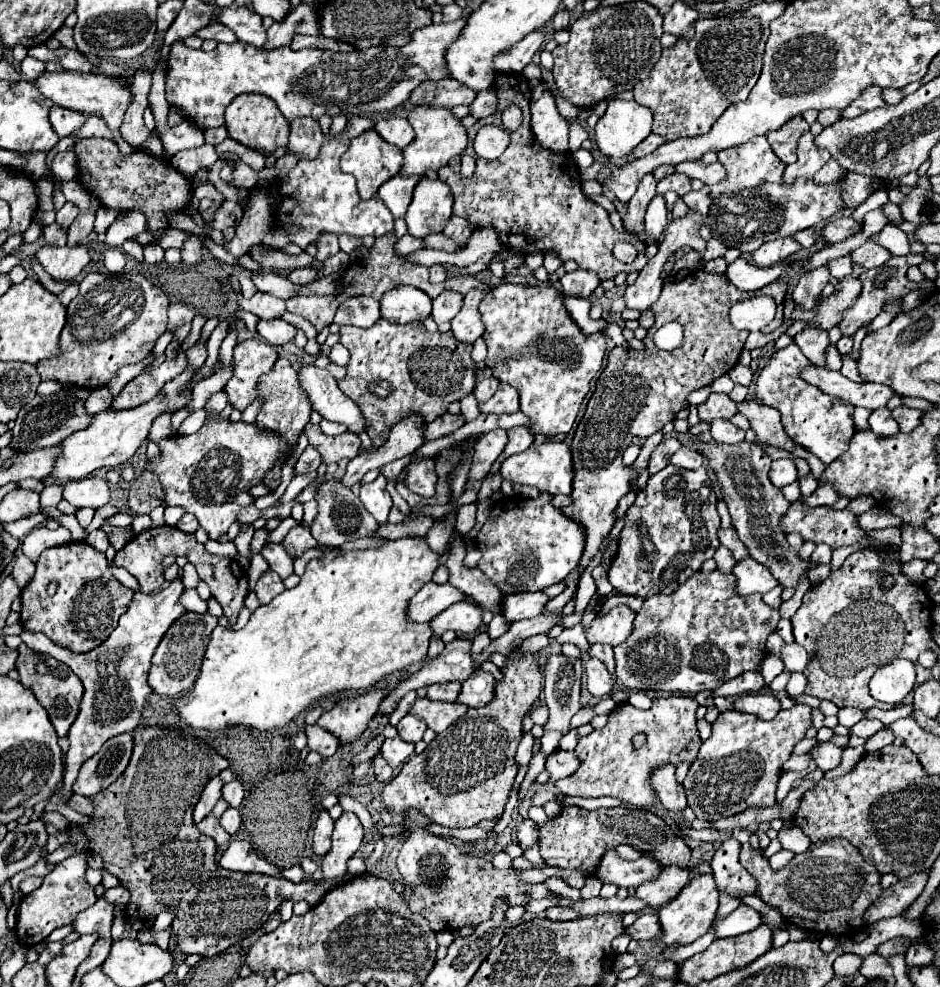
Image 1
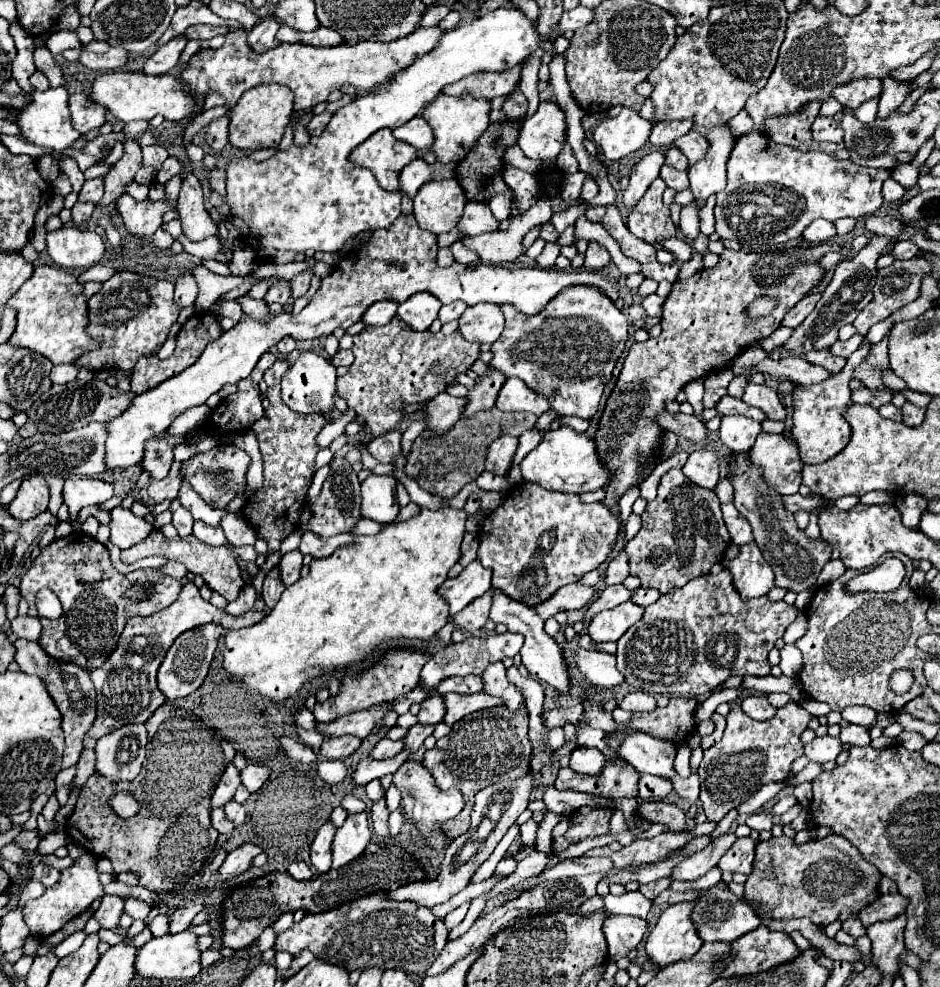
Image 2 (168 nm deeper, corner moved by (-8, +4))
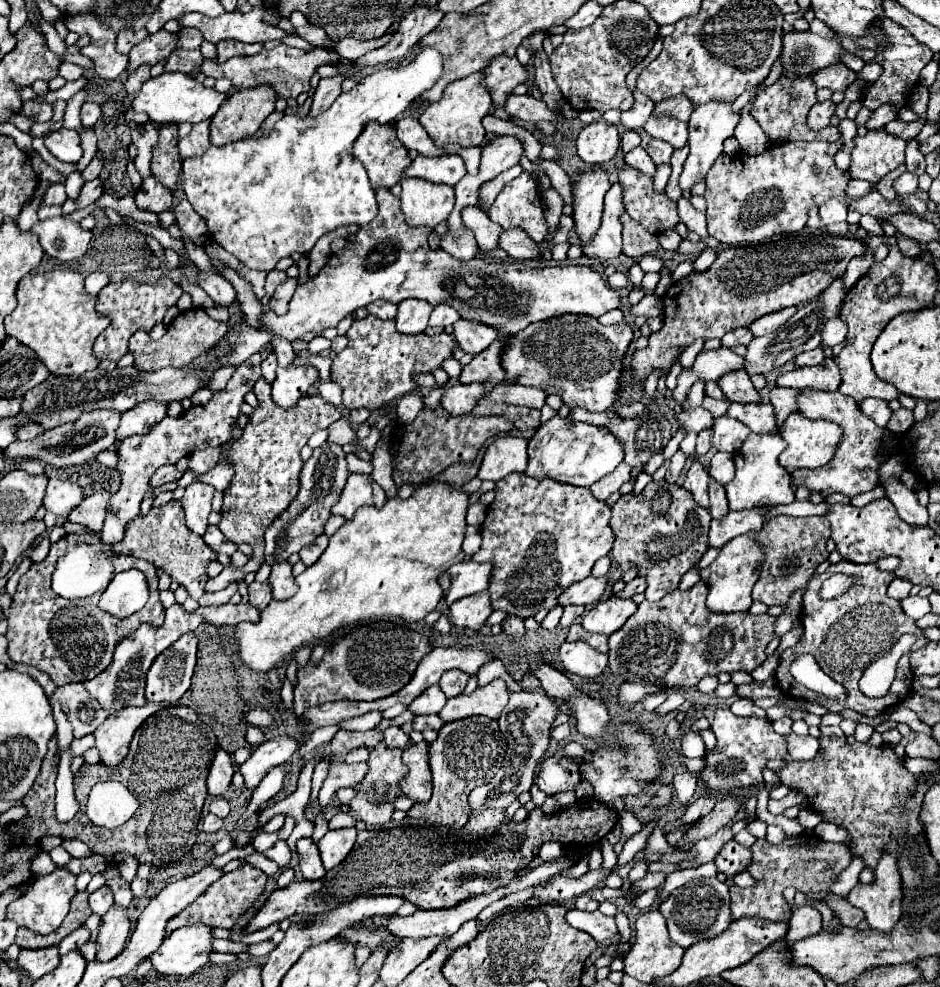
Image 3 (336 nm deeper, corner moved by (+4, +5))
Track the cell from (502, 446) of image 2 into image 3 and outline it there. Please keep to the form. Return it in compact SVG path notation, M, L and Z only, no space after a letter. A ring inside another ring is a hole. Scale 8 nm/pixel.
M501 436L485 450L479 478L499 482L511 472L525 470L527 470L527 440L515 436Z

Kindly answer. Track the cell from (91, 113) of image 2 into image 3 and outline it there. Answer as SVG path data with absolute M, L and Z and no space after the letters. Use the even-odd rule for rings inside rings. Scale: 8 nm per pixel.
M85 102L83 108L81 108L81 122L83 126L91 128L101 116L101 106L99 104L93 104L93 102Z

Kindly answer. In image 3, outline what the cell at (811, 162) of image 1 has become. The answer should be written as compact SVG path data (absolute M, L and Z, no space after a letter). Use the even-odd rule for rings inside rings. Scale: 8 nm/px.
M825 100L825 102L817 102L811 112L809 112L809 118L807 118L807 124L809 128L817 130L817 128L825 128L829 126L829 120L835 112L835 102L833 100Z

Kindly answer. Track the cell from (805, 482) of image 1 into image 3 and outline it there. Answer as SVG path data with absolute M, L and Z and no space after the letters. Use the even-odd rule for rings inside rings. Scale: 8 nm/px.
M827 358L823 364L813 366L813 368L795 368L791 372L785 372L783 376L777 378L779 386L785 388L819 388L819 390L837 390L841 384L841 374L833 358Z

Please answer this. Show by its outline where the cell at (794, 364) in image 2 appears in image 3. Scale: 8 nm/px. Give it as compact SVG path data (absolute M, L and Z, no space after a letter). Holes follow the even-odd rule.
M723 346L719 350L699 352L693 366L683 368L681 374L677 376L677 388L671 392L671 398L681 406L687 400L687 394L697 380L703 380L703 382L717 380L717 376L723 376L733 368L743 368L741 360L743 360L741 356L737 356L735 352Z

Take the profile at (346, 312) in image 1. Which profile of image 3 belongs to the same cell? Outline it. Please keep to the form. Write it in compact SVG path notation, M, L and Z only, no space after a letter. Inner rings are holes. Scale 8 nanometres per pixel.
M375 300L373 304L369 304L367 312L381 320L393 320L397 316L397 304L387 302L387 300Z

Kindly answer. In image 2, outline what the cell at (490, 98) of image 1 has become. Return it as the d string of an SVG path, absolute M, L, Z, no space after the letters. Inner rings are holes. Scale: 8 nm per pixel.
M515 87L513 93L507 95L501 111L503 111L503 113L507 115L507 119L511 119L511 121L525 117L525 113L527 113L527 99L525 99L525 95L519 91L519 87Z

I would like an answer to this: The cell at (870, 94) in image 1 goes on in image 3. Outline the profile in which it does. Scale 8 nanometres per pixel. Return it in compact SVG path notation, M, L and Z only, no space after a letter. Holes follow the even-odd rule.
M831 64L827 68L821 68L813 72L811 80L815 82L817 88L829 88L833 92L837 90L847 90L849 84L855 82L855 72L849 70L845 64Z

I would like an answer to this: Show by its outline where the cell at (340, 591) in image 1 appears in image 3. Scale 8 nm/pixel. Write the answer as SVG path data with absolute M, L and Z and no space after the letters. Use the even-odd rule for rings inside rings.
M433 480L417 488L407 500L395 496L389 498L381 508L359 508L357 516L353 516L329 538L327 552L295 578L299 592L293 598L271 600L269 606L261 612L259 622L245 622L237 626L237 644L241 650L241 660L247 664L247 668L255 672L267 672L275 668L283 658L289 658L303 644L325 640L337 630L357 626L371 618L379 620L397 616L407 622L423 620L443 596L443 590L439 586L441 572L447 572L453 564L463 562L465 558L461 544L467 528L467 504L469 494L463 490L463 486L455 488L445 482Z

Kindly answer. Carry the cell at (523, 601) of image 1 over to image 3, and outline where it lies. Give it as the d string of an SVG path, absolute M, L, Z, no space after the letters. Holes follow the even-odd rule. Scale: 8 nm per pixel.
M587 576L585 580L571 584L563 594L561 594L561 604L559 606L569 606L569 604L581 604L589 606L597 602L603 592L609 586L609 576Z

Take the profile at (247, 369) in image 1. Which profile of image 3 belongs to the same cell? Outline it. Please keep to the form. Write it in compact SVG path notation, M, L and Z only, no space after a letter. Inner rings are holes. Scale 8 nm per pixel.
M253 354L249 360L245 360L235 374L229 378L227 386L221 392L213 392L213 398L205 406L193 406L191 410L183 412L179 418L163 418L159 424L155 424L147 434L143 436L129 436L117 446L117 472L121 474L123 482L117 494L111 496L109 502L109 514L105 520L105 526L101 530L105 544L115 544L121 540L125 532L125 524L133 520L133 516L139 514L139 504L149 488L149 480L155 474L157 468L165 464L177 464L179 458L189 456L197 450L205 450L209 446L223 446L231 436L231 424L239 416L239 406L243 404L243 398L247 392L253 390L255 382L261 378L261 354Z

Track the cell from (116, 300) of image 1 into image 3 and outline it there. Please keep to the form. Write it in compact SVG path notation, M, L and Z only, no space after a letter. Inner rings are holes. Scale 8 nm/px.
M163 278L157 284L141 284L137 280L121 280L121 282L109 282L97 296L97 312L111 318L111 324L105 332L99 334L95 340L95 354L99 360L121 360L123 354L127 354L127 342L137 330L149 332L155 324L163 322L163 316L169 306L177 304L177 298L183 294L183 290L169 278Z

